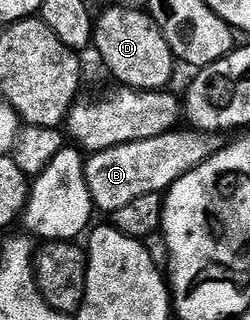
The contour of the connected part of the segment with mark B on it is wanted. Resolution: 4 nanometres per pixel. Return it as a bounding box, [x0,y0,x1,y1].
[85,127,224,215]

